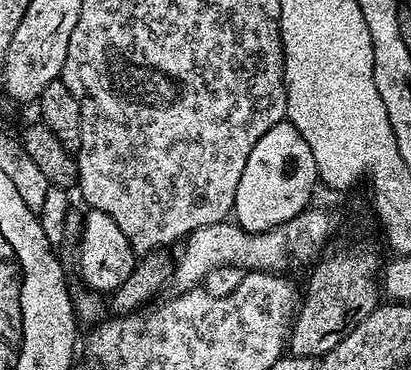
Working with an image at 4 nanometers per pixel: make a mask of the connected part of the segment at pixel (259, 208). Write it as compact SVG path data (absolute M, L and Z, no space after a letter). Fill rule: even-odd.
M282 120L251 148L251 156L243 164L243 176L239 176L239 188L235 188L232 217L248 234L278 229L305 211L312 203L309 201L316 186L319 186L317 165L307 140L288 120Z

